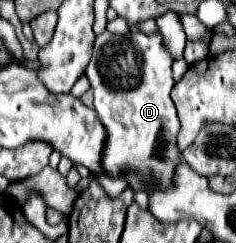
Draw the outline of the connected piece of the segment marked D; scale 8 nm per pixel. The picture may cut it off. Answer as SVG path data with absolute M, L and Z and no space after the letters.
M139 29L129 31L127 35L113 35L109 31L97 35L93 57L87 65L87 77L93 87L95 95L95 111L99 121L105 127L107 141L103 147L101 165L109 173L111 179L125 179L133 191L165 191L173 187L173 175L177 165L183 161L181 151L177 147L177 133L181 129L177 109L169 97L175 81L171 77L171 63L173 57L165 51L161 33L145 35Z

